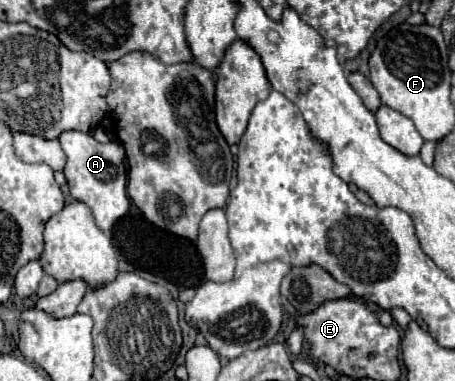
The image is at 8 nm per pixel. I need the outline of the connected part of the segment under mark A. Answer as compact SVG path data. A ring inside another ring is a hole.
M66 131L60 135L58 141L68 159L64 167L64 175L68 179L70 195L92 209L96 225L102 231L112 229L130 209L130 197L126 193L128 171L124 165L124 157L126 157L124 147L118 141L98 143L92 137L92 133L80 133L80 131Z

